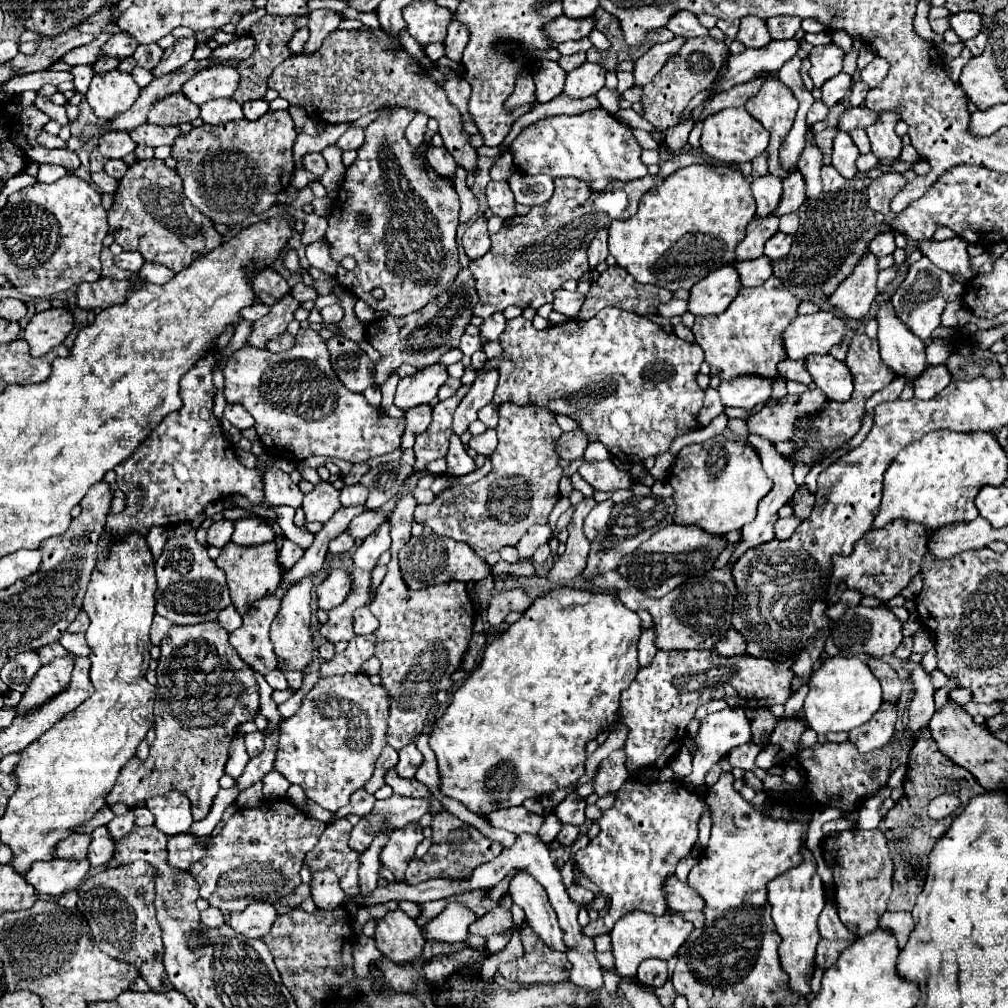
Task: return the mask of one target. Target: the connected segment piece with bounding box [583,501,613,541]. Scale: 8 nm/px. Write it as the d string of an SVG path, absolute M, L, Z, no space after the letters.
M603 501L603 503L597 503L591 509L591 513L585 517L583 531L585 531L585 537L589 541L593 541L593 537L597 537L597 533L605 527L605 523L609 521L611 509L613 509L613 501Z

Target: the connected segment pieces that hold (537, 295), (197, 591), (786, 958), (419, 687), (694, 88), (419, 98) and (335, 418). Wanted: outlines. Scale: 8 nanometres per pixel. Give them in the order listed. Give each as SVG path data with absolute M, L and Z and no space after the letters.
M646 175L643 178L629 182L613 181L605 191L592 192L587 183L575 181L575 179L555 179L555 193L549 201L543 205L531 207L531 213L525 217L511 217L509 221L503 221L503 227L497 235L491 235L491 249L481 257L469 263L471 273L475 275L477 283L477 293L479 293L479 303L473 307L473 315L477 317L489 317L497 311L505 311L509 305L515 307L533 307L539 309L545 303L551 303L553 291L557 291L567 279L579 281L587 271L587 247L597 235L599 229L605 229L611 225L613 220L625 221L631 215L637 213L639 199L652 187L661 183L658 176Z
M223 503L209 505L205 509L203 517L189 521L191 531L187 535L171 537L165 543L161 557L155 561L157 615L169 619L175 625L197 625L197 623L205 623L205 621L217 621L219 611L231 603L227 581L225 581L225 571L215 565L215 561L207 553L207 547L197 543L197 539L195 539L195 531L203 523L203 519L213 517L221 509L223 509Z
M807 847L801 849L803 863L793 869L793 877L777 877L769 881L769 903L773 907L773 921L777 927L777 933L783 937L783 943L779 945L779 957L781 967L789 975L789 985L793 991L807 995L809 981L813 975L813 963L815 963L815 947L819 943L819 931L817 931L817 917L821 909L825 907L825 893L823 893L823 881L817 875L817 865L813 855Z
M413 493L403 495L393 513L389 515L391 523L391 561L389 571L377 591L375 601L369 605L373 615L379 619L377 647L375 657L381 659L381 679L383 687L389 691L391 715L387 741L389 745L409 745L423 733L429 711L435 707L437 691L449 689L453 685L451 673L459 669L467 643L473 635L475 607L467 593L467 585L461 581L435 583L423 591L411 591L403 585L401 571L397 565L397 553L411 539L411 523L415 511Z
M693 37L689 39L681 51L671 57L665 67L657 73L657 77L653 77L651 81L651 89L643 89L641 95L641 105L643 105L643 113L645 119L649 123L653 123L659 131L679 123L681 113L685 111L685 107L689 105L689 101L699 93L709 89L709 85L713 85L717 81L719 69L723 67L727 59L727 47L723 41L717 41L713 37Z
M337 29L325 39L325 45L321 45L313 57L291 55L289 61L283 61L283 65L271 73L267 85L291 105L303 107L309 113L309 119L315 123L353 123L359 117L389 105L407 107L425 113L427 117L435 117L441 123L439 135L443 137L445 149L453 155L459 167L463 167L467 173L475 173L477 151L469 145L471 135L463 129L459 109L449 103L445 89L437 85L405 49L393 51L389 39L389 33L383 29Z
M301 329L295 347L285 353L241 347L227 359L223 375L225 401L241 403L253 415L255 431L275 459L301 463L307 457L321 455L365 463L399 447L405 421L385 415L369 405L361 393L345 389L331 369L325 341L313 329Z

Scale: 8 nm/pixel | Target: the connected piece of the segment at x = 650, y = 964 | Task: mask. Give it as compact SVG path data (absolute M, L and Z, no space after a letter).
M643 961L637 971L637 979L643 987L661 987L667 981L667 963L665 961Z

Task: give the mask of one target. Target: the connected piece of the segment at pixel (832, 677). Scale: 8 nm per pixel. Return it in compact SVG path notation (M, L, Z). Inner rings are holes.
M829 657L821 663L817 671L813 671L809 679L809 695L803 705L801 717L805 717L807 725L817 733L829 731L851 731L867 723L873 713L877 713L881 699L881 685L877 677L869 671L869 667L857 657Z

